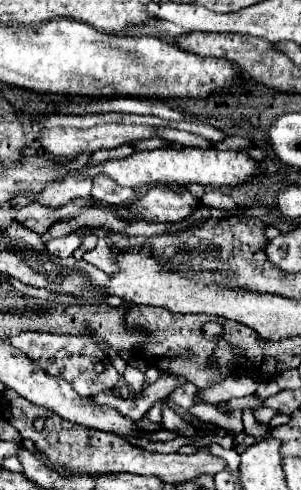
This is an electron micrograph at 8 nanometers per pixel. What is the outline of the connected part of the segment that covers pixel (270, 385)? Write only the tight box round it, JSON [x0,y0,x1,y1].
[255,382,281,400]

